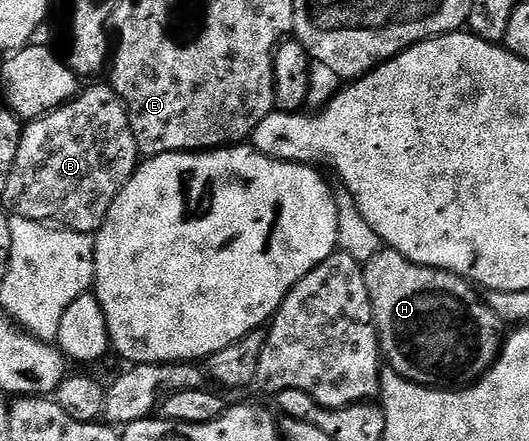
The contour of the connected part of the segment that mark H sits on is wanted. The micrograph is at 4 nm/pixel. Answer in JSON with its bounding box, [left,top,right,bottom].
[364,248,500,388]

